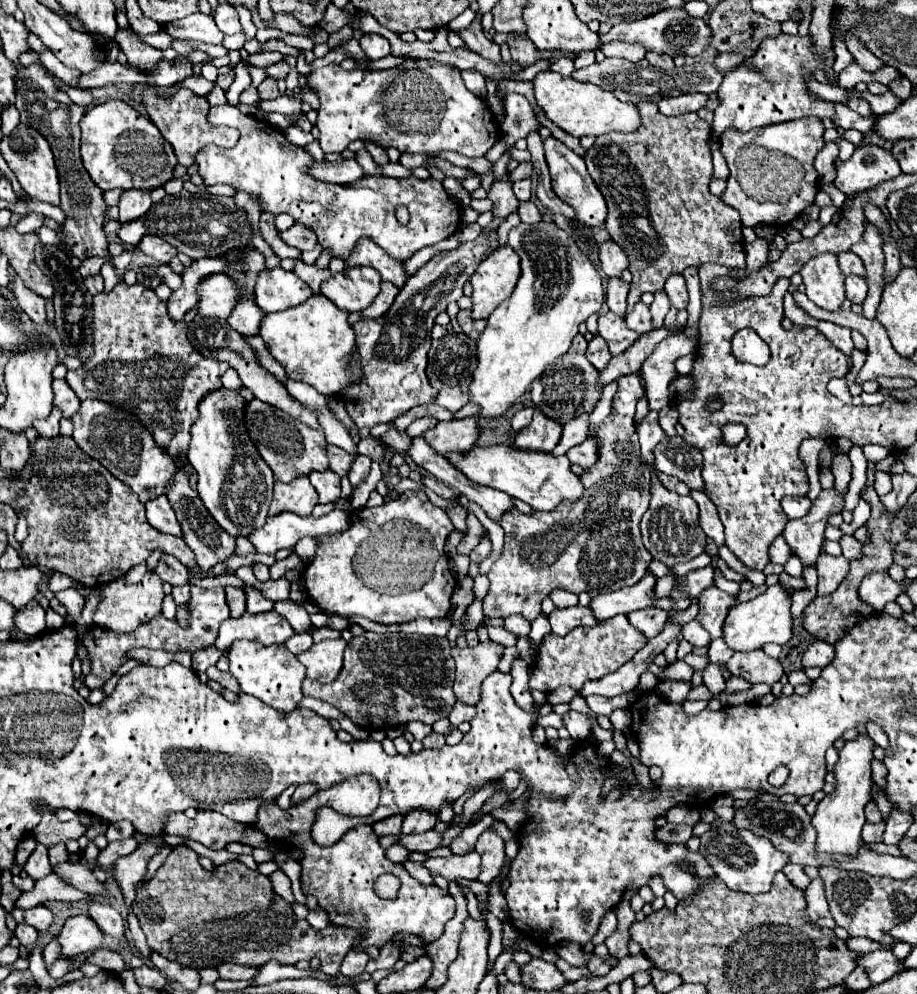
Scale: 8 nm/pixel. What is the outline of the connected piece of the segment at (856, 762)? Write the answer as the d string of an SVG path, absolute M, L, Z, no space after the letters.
M859 736L855 742L847 742L839 750L839 762L835 764L837 786L827 794L819 804L817 812L811 818L813 828L817 830L815 850L823 854L843 854L857 856L861 846L861 828L865 824L865 804L871 800L871 760L873 760L873 742L867 736Z

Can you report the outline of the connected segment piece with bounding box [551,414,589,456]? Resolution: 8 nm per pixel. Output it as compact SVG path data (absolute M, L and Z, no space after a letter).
M587 414L587 416L579 416L579 418L575 418L575 420L569 420L569 422L563 426L561 440L559 440L559 444L551 450L551 454L553 454L553 456L567 454L567 450L571 450L573 446L581 444L581 442L587 438L587 428L589 428L589 414Z

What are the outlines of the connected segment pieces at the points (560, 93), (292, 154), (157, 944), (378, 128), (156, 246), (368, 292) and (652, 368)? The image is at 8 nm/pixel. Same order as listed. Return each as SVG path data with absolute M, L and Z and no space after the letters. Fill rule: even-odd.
M539 72L533 80L533 88L535 88L537 104L545 110L547 118L575 138L583 138L583 136L597 138L597 136L605 136L607 132L627 134L627 132L635 132L641 124L637 104L621 102L609 90L603 90L595 84L577 82L557 72Z
M221 104L209 110L209 124L237 128L239 142L233 148L207 144L195 154L197 172L203 176L203 182L209 186L229 184L235 190L251 194L259 200L261 212L269 212L273 216L289 214L297 224L307 226L317 236L323 250L331 250L333 256L343 260L349 260L359 240L369 238L391 258L405 262L417 250L455 234L461 224L459 206L435 178L419 180L411 176L401 180L365 175L350 185L327 184L309 174L315 164L311 154L305 148L291 144L283 132L271 128L267 122L255 116L245 116L235 106ZM397 206L407 206L411 216L409 224L401 226L397 222Z
M183 844L175 846L167 856L167 860L161 864L161 868L155 872L155 876L147 882L139 882L135 890L137 892L131 908L139 918L139 924L147 936L149 948L159 952L167 960L175 960L189 968L205 968L205 966L215 968L223 962L261 966L269 960L277 960L279 964L295 964L299 962L299 956L301 960L309 960L311 954L315 954L323 962L321 964L323 972L335 976L339 972L339 966L345 954L349 952L351 944L357 938L357 932L349 928L327 926L321 932L313 930L307 924L307 920L295 918L293 908L289 906L289 902L285 902L281 896L273 892L267 876L247 868L241 862L227 862L217 866L215 872L207 872L199 864L199 854ZM251 948L267 950L269 956L249 956Z
M409 60L401 68L391 70L343 70L341 66L325 66L307 74L307 84L315 90L319 98L317 122L319 144L325 154L343 152L353 140L375 142L381 148L397 148L399 152L417 154L437 154L437 152L459 152L467 158L483 158L493 144L499 140L499 124L493 118L487 102L471 94L455 66L433 62L433 60Z
M143 236L139 248L151 258L155 258L159 264L169 264L171 258L177 256L177 248L159 236Z
M345 268L321 284L321 294L337 308L347 312L361 312L379 294L381 278L373 268Z
M685 334L669 336L655 346L655 352L643 362L643 378L649 410L661 410L669 404L669 384L677 378L675 360L683 354L693 354L697 350L697 338L687 338Z

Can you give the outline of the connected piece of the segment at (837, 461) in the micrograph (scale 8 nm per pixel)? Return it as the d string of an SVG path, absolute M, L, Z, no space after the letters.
M835 454L833 462L831 462L831 470L835 476L835 488L837 492L845 492L847 484L851 480L851 462L847 454Z

